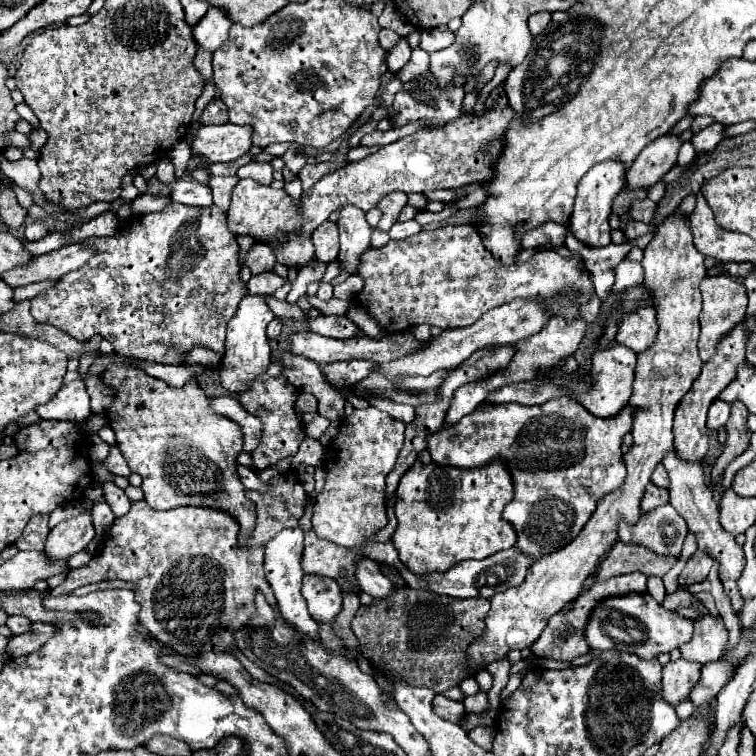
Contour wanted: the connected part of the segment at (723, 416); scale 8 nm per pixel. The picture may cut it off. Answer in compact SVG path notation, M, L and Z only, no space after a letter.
M716 397L710 405L710 411L708 411L708 427L718 431L726 425L728 421L728 415L730 415L730 407L732 405L726 405L726 401L722 401L720 397Z

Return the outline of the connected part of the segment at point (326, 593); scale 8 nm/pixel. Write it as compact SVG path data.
M306 575L302 585L302 595L308 603L308 611L316 621L332 623L332 619L342 609L342 591L338 581L330 577Z

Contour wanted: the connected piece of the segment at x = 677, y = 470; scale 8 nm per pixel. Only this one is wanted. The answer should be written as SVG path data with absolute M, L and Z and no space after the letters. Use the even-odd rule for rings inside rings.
M670 449L666 453L666 457L662 459L662 465L664 465L664 469L670 475L670 505L678 511L680 517L684 517L684 521L688 525L688 531L692 531L696 535L698 549L708 553L712 559L720 561L720 581L724 585L724 593L730 597L736 617L740 617L742 595L738 595L736 581L742 575L742 565L746 563L746 559L744 559L742 547L734 541L734 535L726 533L722 529L722 525L720 525L718 503L712 499L712 489L706 483L702 463L700 461L684 461L684 459L678 457L676 449Z

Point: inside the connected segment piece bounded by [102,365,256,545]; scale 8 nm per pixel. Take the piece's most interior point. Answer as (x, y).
(185, 453)

